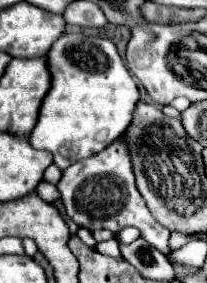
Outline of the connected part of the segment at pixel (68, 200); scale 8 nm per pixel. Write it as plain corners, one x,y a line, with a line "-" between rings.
124,138
114,140
96,156
90,156
88,160
80,160
80,164
72,164
72,168
66,168
62,180
58,182
58,190
62,192
62,202
66,206
68,216
78,226
86,230
106,228
114,234
118,234
126,226
134,226
142,232
142,238
148,240
154,248
158,248
164,256
172,252
168,246
170,230
152,218
144,198
136,188
132,160
128,154
128,142

